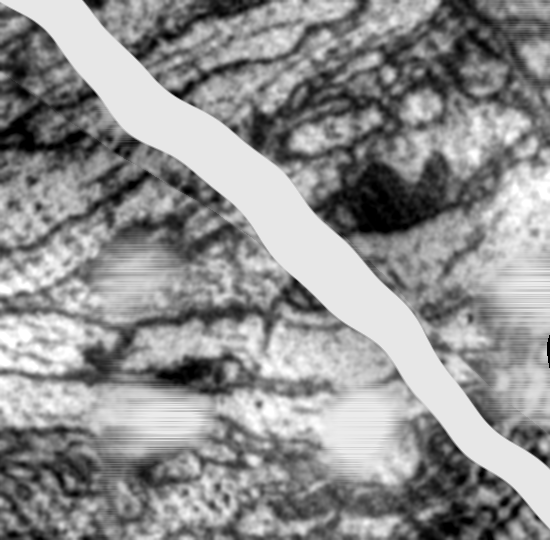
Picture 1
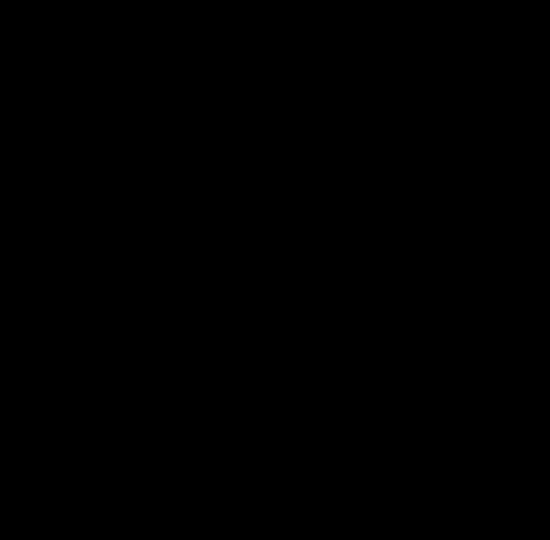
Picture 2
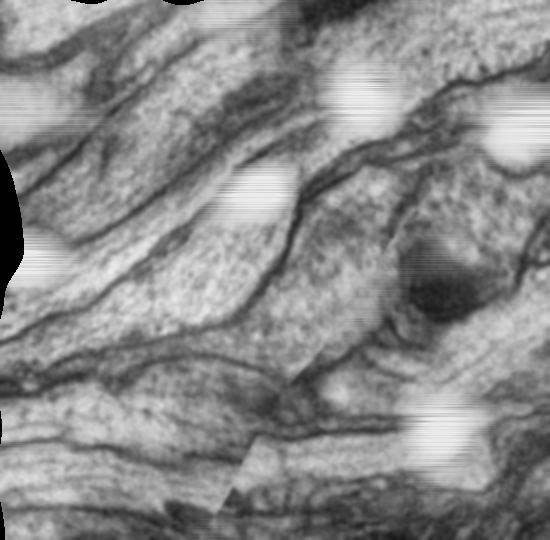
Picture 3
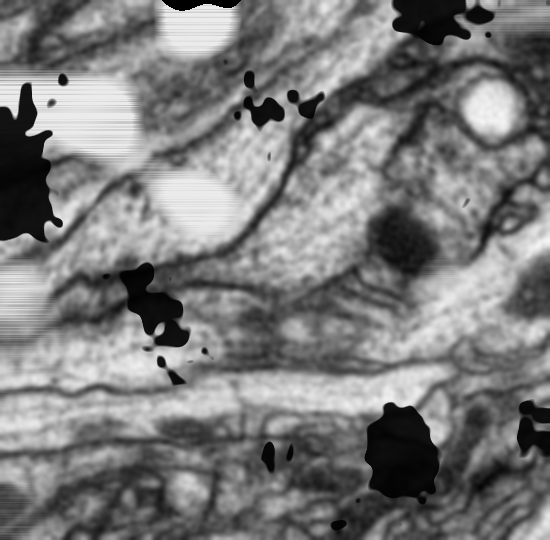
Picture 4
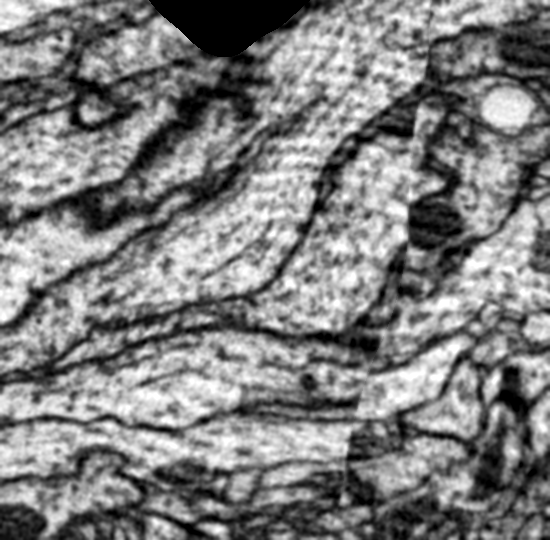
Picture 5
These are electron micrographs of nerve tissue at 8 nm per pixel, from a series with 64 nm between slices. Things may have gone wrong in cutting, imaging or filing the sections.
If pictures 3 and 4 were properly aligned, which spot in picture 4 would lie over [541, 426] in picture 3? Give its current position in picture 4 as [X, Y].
[502, 382]

